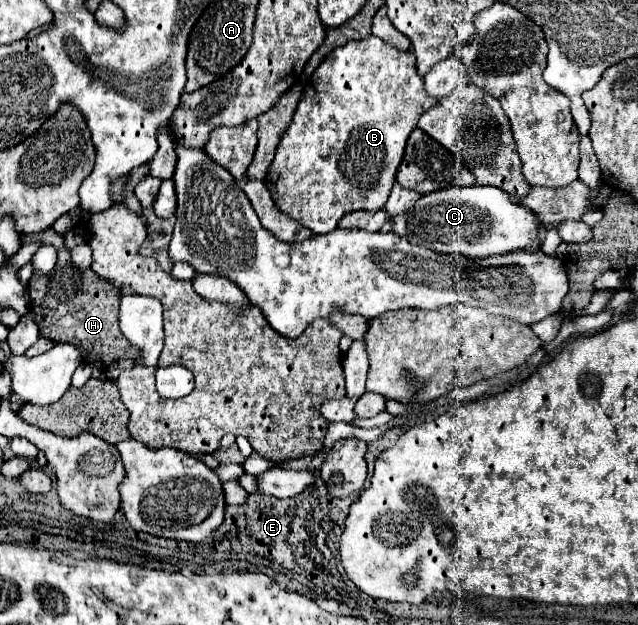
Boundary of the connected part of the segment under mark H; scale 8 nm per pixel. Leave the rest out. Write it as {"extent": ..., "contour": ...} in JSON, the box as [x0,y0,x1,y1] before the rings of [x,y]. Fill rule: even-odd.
{"extent":[28,227,136,369],"contour":[[[52,227],[44,231],[44,241],[52,243],[40,243],[40,245],[54,245],[58,251],[58,263],[52,273],[34,273],[32,279],[28,281],[28,295],[30,295],[30,311],[34,315],[36,325],[40,327],[40,335],[54,341],[54,343],[70,343],[86,355],[86,363],[98,367],[98,369],[108,369],[116,359],[134,359],[136,349],[130,347],[126,337],[118,331],[118,303],[120,303],[120,291],[112,287],[106,279],[98,277],[92,269],[78,269],[70,261],[70,251],[64,245],[64,235],[56,233]]]}

